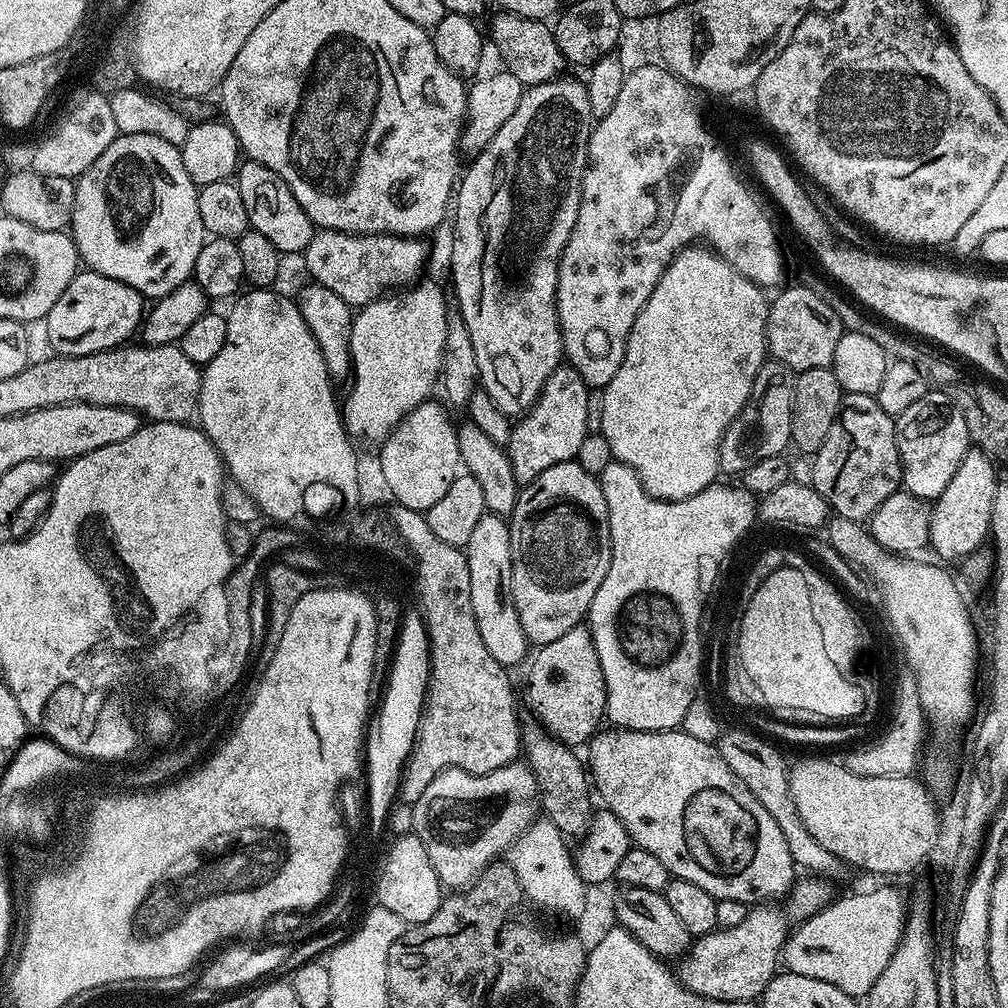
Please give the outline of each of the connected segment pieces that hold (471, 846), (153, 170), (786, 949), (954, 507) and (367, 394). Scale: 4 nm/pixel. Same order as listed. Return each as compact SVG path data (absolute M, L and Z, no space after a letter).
M513 762L494 770L490 774L470 774L461 768L447 768L438 773L422 790L413 808L414 835L426 846L430 862L438 874L441 885L448 890L463 890L475 884L483 876L484 867L503 857L516 840L538 818L540 788L531 768L524 762Z
M120 134L76 180L70 235L85 269L126 282L145 298L170 294L193 279L206 233L198 215L198 186L182 166L177 145L154 134Z
M872 888L869 892L852 892L849 896L836 898L792 928L782 947L782 964L794 974L806 974L806 978L818 978L818 982L830 982L830 986L838 986L838 990L847 996L864 998L874 982L878 982L882 970L890 966L890 958L902 938L906 900L900 897L896 888Z
M969 447L958 470L954 470L954 478L950 478L950 486L946 486L946 490L942 490L940 497L931 505L928 543L931 551L934 550L941 556L941 561L960 562L965 556L985 547L984 539L986 542L990 536L997 471L993 457L987 456L981 448Z
M417 283L403 290L380 296L363 305L352 317L350 330L350 354L352 366L348 397L342 400L342 415L348 435L360 440L383 442L397 426L407 418L410 410L424 403L433 395L432 387L441 379L443 346L450 309L444 301L444 292L436 284Z

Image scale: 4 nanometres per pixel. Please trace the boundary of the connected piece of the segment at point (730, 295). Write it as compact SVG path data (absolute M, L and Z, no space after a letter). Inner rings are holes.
M689 246L680 249L673 256L668 268L662 274L658 286L654 286L654 294L650 294L646 306L642 306L642 310L630 330L630 338L626 342L626 354L622 358L622 366L618 366L618 374L614 374L614 378L610 378L610 382L604 385L602 395L599 397L600 423L598 432L599 435L606 438L606 442L610 442L613 460L620 460L626 466L630 466L633 473L640 477L640 483L644 485L652 499L685 500L717 483L718 477L721 475L720 443L722 442L722 434L726 434L726 426L730 426L730 422L734 422L734 418L738 418L741 410L748 405L750 390L754 386L754 378L768 356L766 322L768 321L769 303L770 300L765 289L750 282L750 278L746 278L738 270L734 270L732 264L727 264L711 248Z

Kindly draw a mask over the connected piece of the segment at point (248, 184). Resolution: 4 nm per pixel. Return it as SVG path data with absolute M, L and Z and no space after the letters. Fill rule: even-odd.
M249 159L237 167L234 183L238 186L238 194L242 194L242 203L246 205L251 231L270 238L281 254L303 253L314 235L314 225L306 210L298 206L298 198L294 198L290 186L286 186L286 182L282 182L274 170Z

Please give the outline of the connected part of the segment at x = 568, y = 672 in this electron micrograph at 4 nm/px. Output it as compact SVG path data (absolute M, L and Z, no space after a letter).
M587 626L571 628L562 634L562 638L539 645L535 652L531 657L532 665L531 660L527 665L531 715L554 739L569 746L587 745L606 716L606 678L602 678L602 662L598 662L594 650L592 631Z

